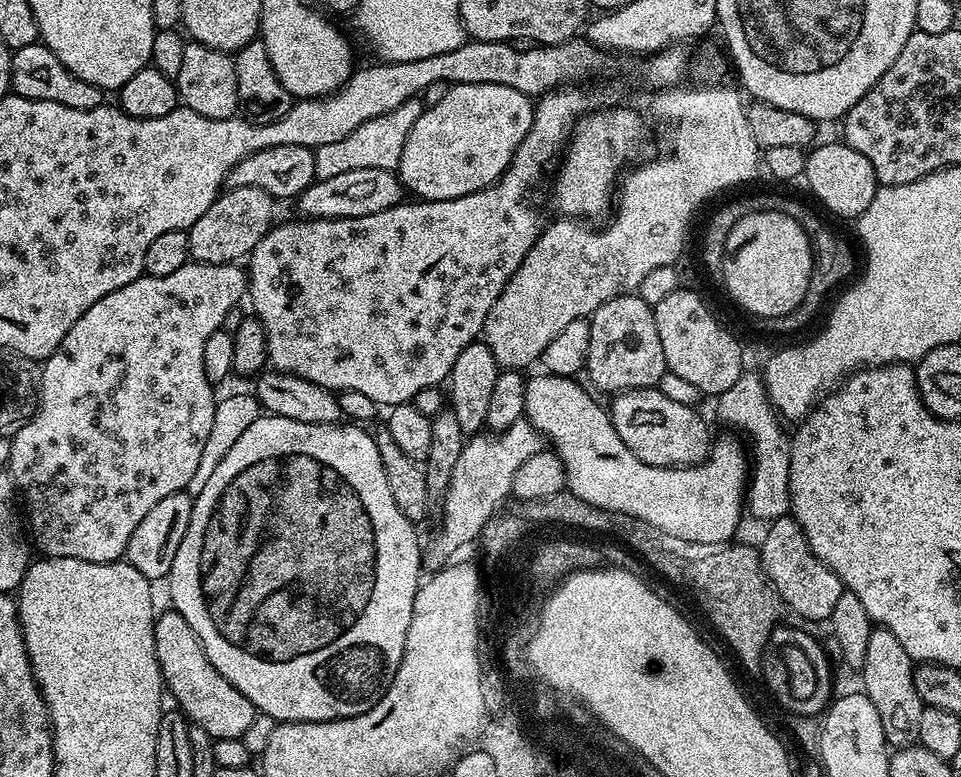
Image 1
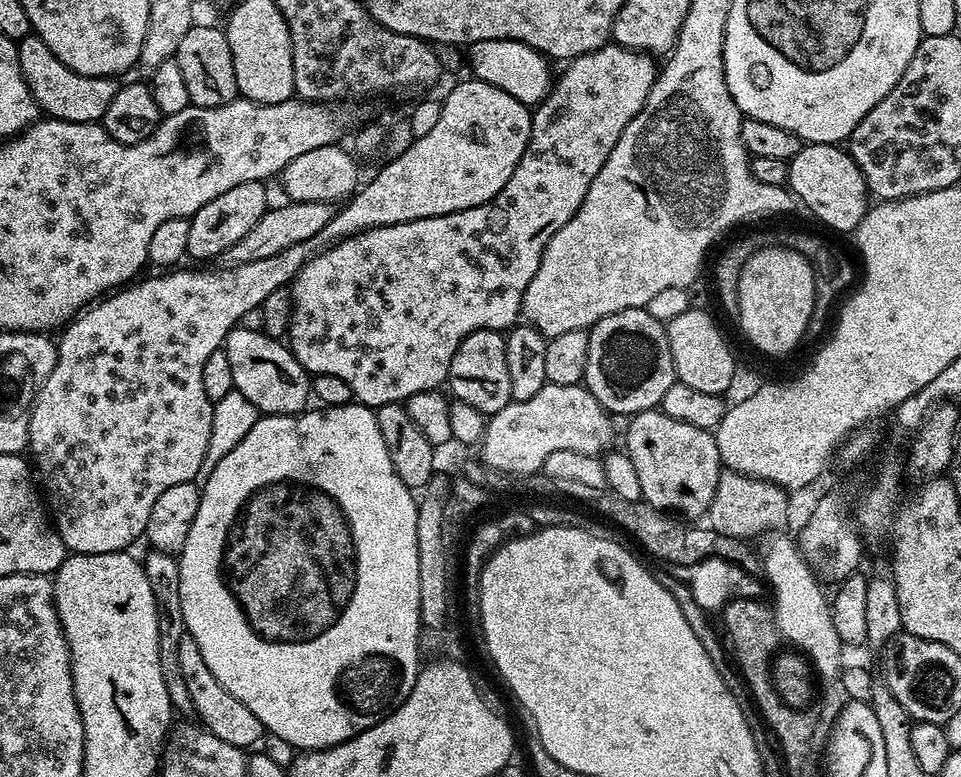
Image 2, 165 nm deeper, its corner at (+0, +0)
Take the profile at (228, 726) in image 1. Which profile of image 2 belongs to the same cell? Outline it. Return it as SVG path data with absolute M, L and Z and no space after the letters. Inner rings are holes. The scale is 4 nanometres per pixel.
M185 634L178 642L178 670L182 674L182 682L186 682L186 690L190 690L192 712L200 715L199 723L207 728L210 734L214 734L214 738L222 738L222 742L230 742L230 746L245 750L255 749L265 735L265 724L254 714L254 710L250 706L246 706L242 700L234 698L234 694L230 694L226 690L226 686L222 686L222 682L218 682L218 678L214 678L210 666L200 668L200 664L196 664L196 672L192 672L192 668L188 668L188 664L184 664L184 660L188 660L188 656L184 656L184 652L188 652L188 648L184 648L184 644L196 644L196 637ZM196 692L204 692L204 704L200 704L200 696L196 696Z

